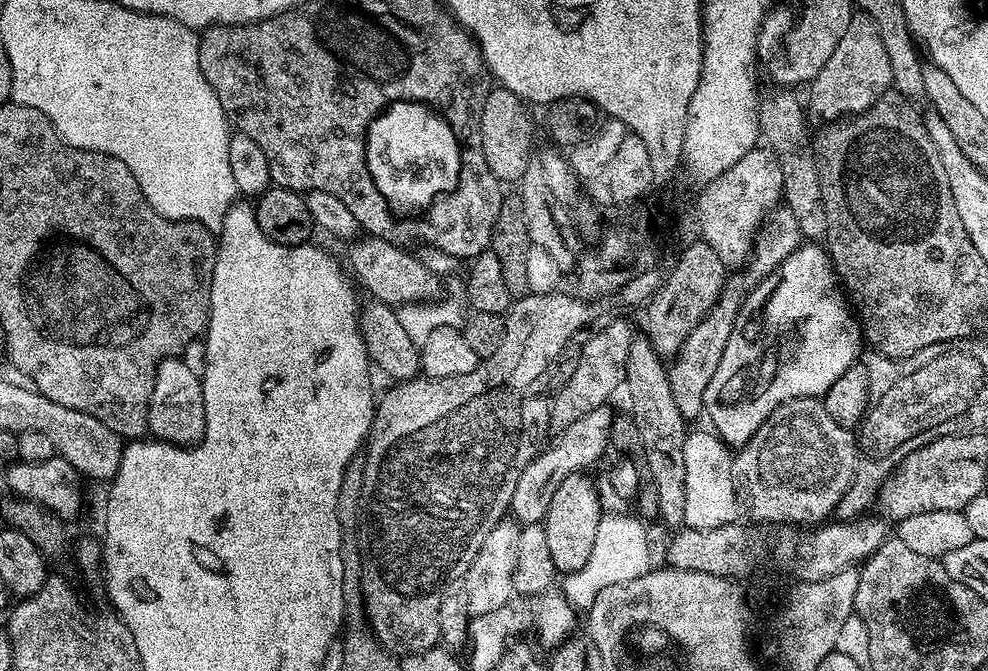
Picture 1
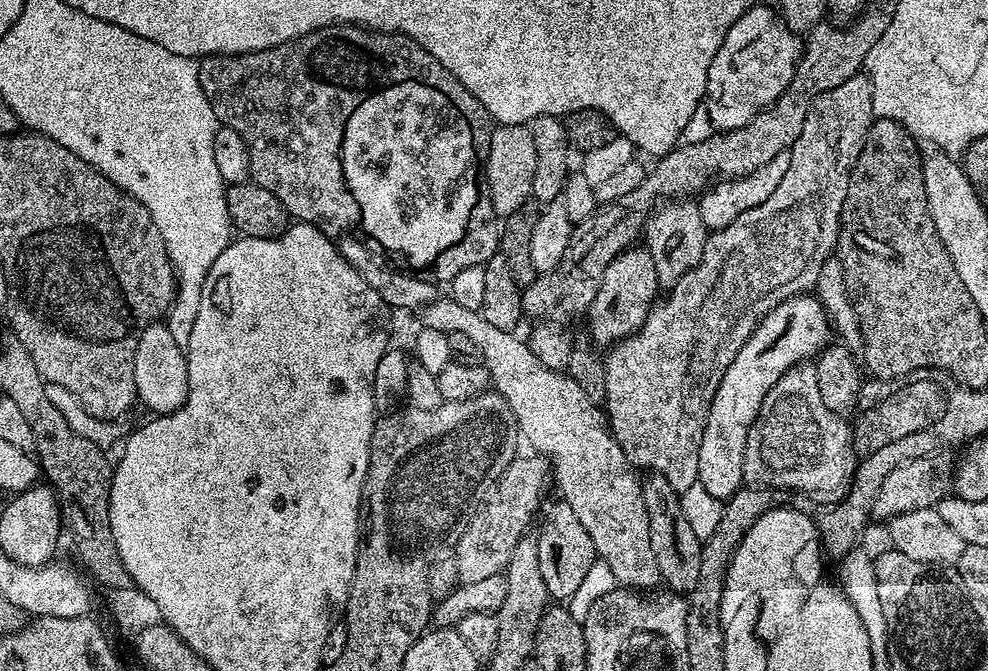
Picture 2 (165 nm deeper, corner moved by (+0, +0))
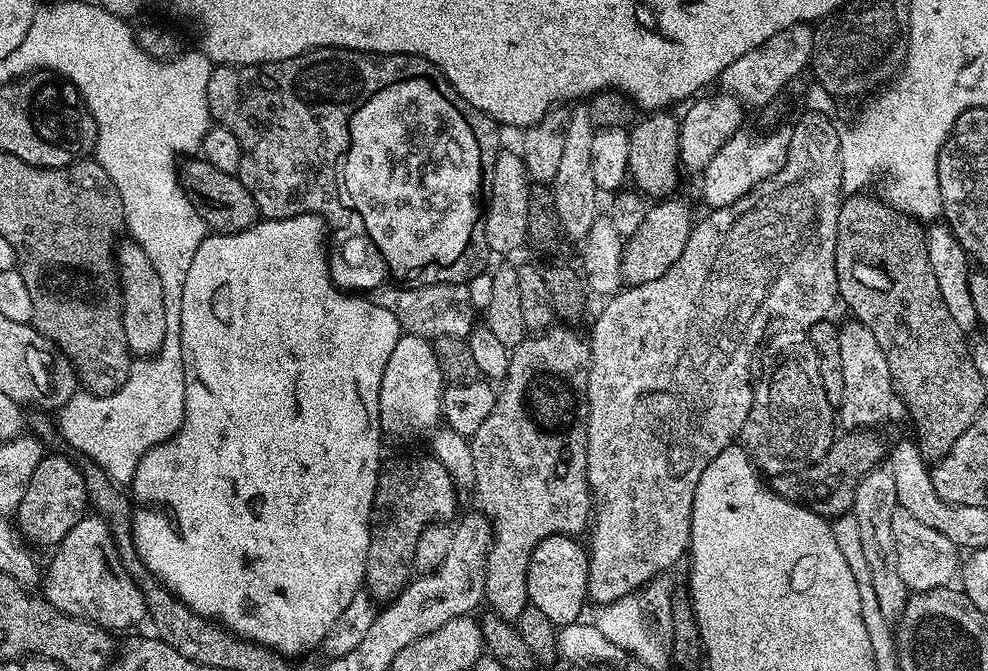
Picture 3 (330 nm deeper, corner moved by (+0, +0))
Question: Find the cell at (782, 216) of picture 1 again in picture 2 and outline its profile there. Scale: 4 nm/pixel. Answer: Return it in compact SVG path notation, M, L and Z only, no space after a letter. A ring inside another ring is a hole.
M857 74L854 78L842 82L842 86L834 86L834 90L821 92L812 101L810 110L806 114L806 126L802 126L802 134L798 134L794 146L788 152L790 166L786 166L786 174L782 177L782 182L778 182L778 190L765 196L761 204L756 204L742 214L738 214L738 218L734 218L734 222L730 222L725 228L709 231L706 250L702 250L702 262L698 262L698 266L694 266L694 270L690 270L686 274L682 274L682 278L678 278L678 282L673 284L665 295L669 296L665 300L663 297L653 307L652 313L648 315L646 322L635 334L629 336L627 340L621 340L609 351L612 353L607 353L604 365L606 398L603 403L603 407L606 409L607 426L611 429L613 438L617 440L633 469L649 468L647 470L649 473L666 478L666 482L670 482L670 486L674 486L674 490L678 494L698 483L700 479L698 446L702 446L702 434L708 421L710 406L714 402L714 394L722 382L722 374L726 374L726 370L730 370L730 362L734 362L738 350L742 350L742 346L746 346L750 334L754 334L754 330L760 325L760 319L767 312L774 310L774 306L778 306L786 298L808 294L815 289L818 274L822 271L822 262L826 262L834 255L840 243L840 214L846 198L850 174L853 166L856 165L856 159L862 154L862 146L866 142L868 129L871 128L873 119L872 81L868 79L867 75Z

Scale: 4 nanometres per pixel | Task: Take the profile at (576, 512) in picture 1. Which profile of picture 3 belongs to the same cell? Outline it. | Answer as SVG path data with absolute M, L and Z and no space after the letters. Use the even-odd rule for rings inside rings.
M547 536L534 546L528 567L528 599L531 607L542 610L557 626L574 624L581 619L580 611L588 595L588 553L575 536Z

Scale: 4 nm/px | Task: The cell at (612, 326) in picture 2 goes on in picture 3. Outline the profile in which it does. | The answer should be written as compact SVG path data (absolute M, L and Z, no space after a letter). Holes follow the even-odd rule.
M664 198L653 203L646 218L642 218L642 226L638 226L638 230L625 239L620 271L620 279L625 285L654 282L654 278L662 278L662 274L666 274L666 270L682 258L682 250L686 250L686 242L692 232L694 215L686 201L676 199Z

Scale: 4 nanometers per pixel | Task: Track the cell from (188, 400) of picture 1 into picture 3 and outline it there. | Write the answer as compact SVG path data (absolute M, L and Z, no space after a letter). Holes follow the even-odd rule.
M135 242L127 243L121 243L115 251L116 267L120 277L120 297L124 303L122 306L122 326L126 330L128 351L143 358L157 352L162 346L162 338L166 338L166 302L162 298L162 281L159 280L154 266L150 266L150 258L146 258L146 250L142 250L142 246L138 246Z

